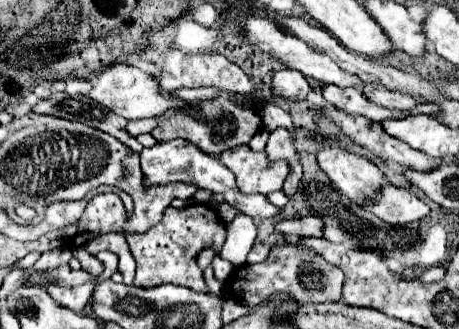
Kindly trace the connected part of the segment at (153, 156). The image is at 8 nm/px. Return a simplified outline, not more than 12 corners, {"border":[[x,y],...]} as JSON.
{"border":[[187,140],[141,152],[145,188],[193,182],[251,218],[279,214],[233,174]]}

